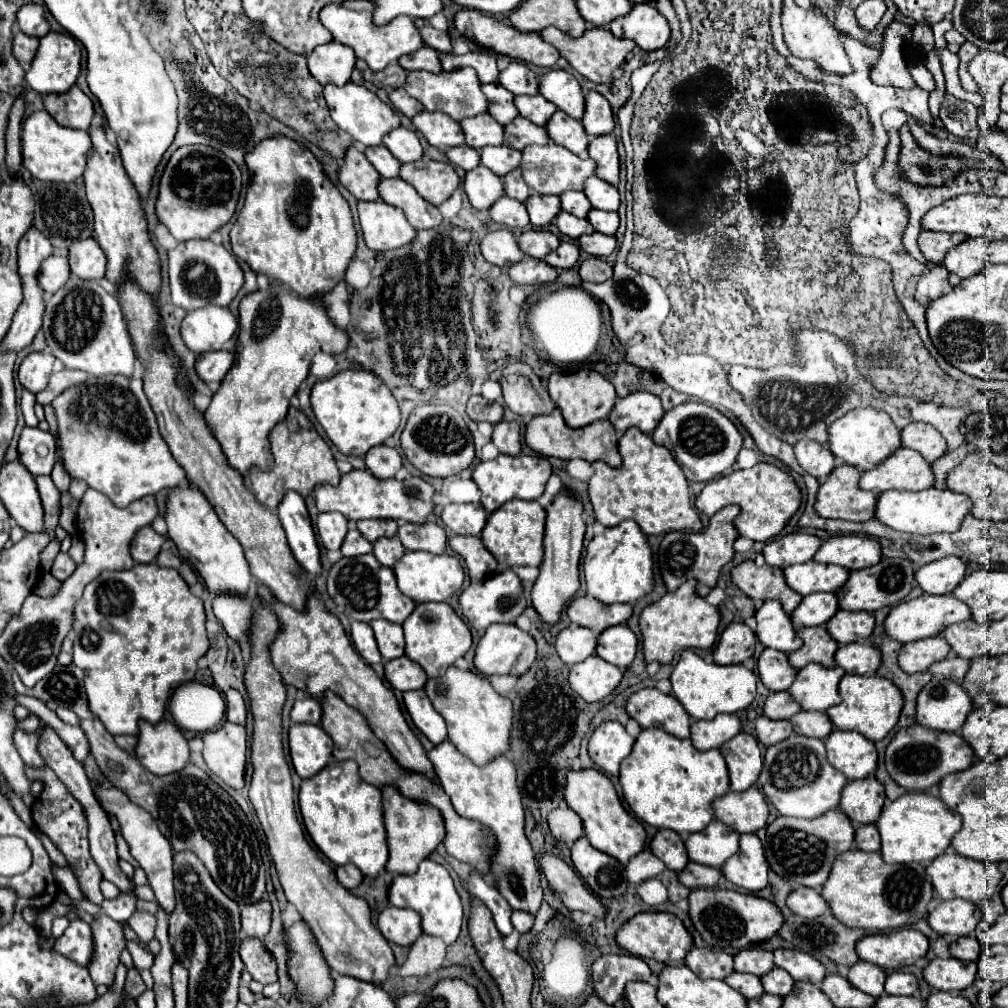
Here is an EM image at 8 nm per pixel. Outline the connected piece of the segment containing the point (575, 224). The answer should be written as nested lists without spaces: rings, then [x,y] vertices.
[[[560,212],[556,216],[556,224],[558,224],[558,230],[570,238],[580,238],[586,232],[594,232],[594,228],[592,228],[592,224],[588,224],[588,220],[580,220],[568,212]]]

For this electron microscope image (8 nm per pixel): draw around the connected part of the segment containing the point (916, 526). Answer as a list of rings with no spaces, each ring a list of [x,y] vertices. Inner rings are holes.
[[[926,488],[920,492],[884,492],[876,502],[876,520],[884,526],[908,534],[936,534],[936,532],[956,532],[960,528],[964,516],[972,510],[972,502],[964,494],[956,494],[950,490]]]

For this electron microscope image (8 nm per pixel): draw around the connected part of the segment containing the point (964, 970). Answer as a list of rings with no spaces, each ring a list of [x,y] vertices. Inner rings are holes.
[[[934,958],[924,968],[924,980],[934,990],[964,990],[976,978],[976,962],[960,962],[952,958]]]

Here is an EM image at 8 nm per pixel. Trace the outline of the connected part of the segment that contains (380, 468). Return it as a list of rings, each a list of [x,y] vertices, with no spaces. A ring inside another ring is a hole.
[[[382,444],[366,454],[366,466],[376,478],[394,478],[394,474],[402,466],[402,458],[396,448]]]

